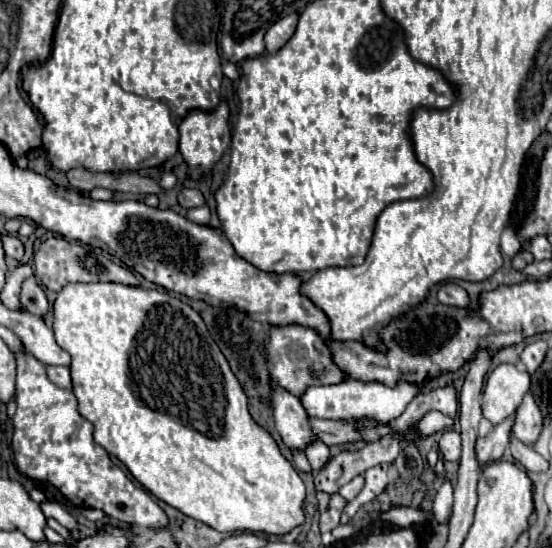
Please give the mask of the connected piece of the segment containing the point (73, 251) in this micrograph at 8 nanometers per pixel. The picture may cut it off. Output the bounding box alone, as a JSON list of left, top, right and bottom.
[34,238,140,292]

